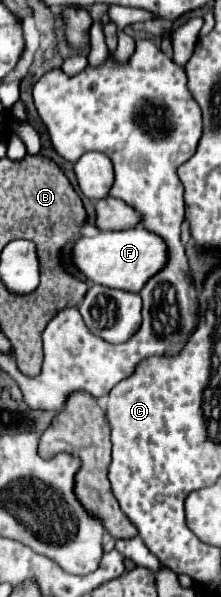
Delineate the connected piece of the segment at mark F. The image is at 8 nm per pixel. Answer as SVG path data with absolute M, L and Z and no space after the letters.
M142 225L124 231L102 231L96 237L82 237L74 245L74 265L92 281L104 287L140 293L142 287L166 265L166 241Z

